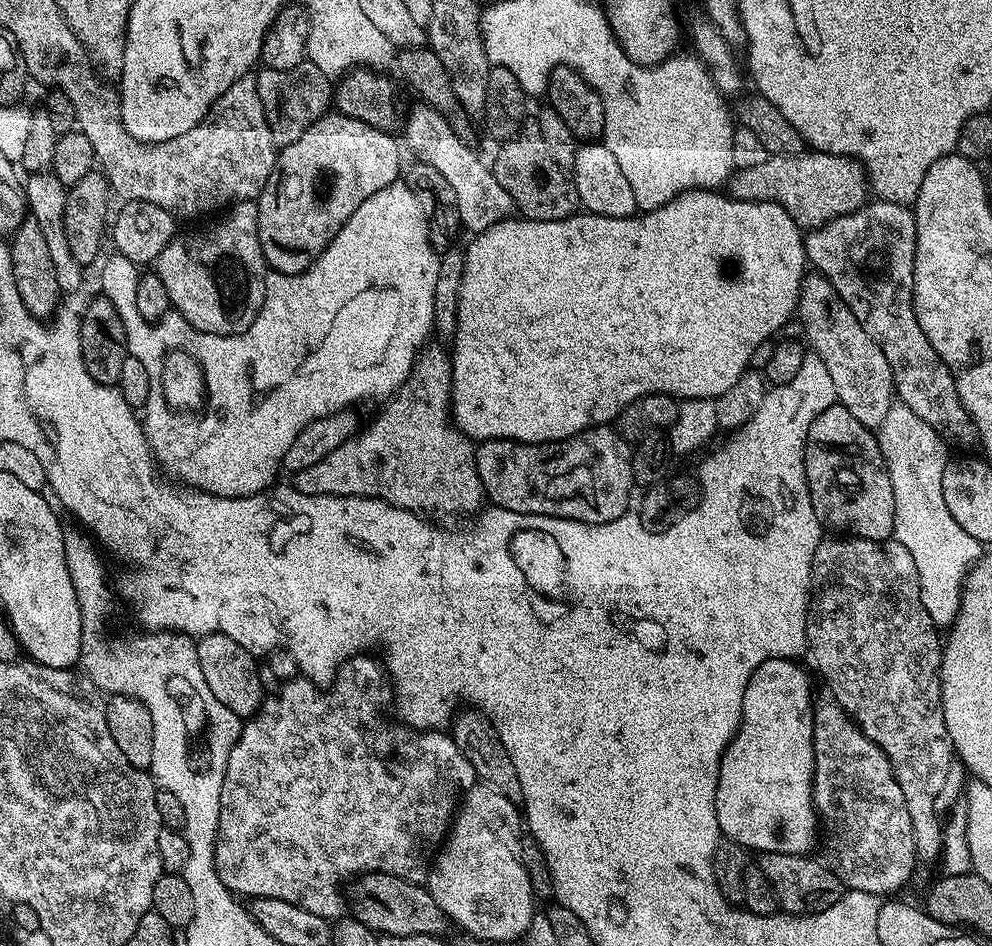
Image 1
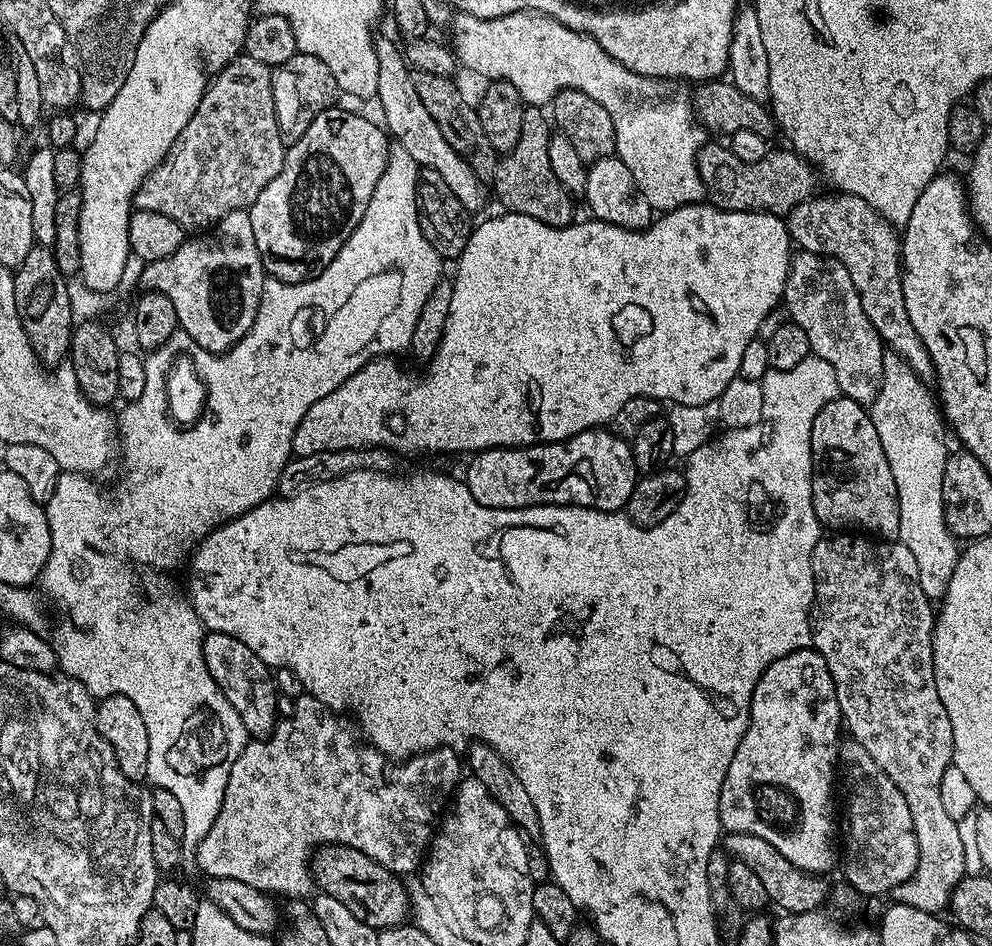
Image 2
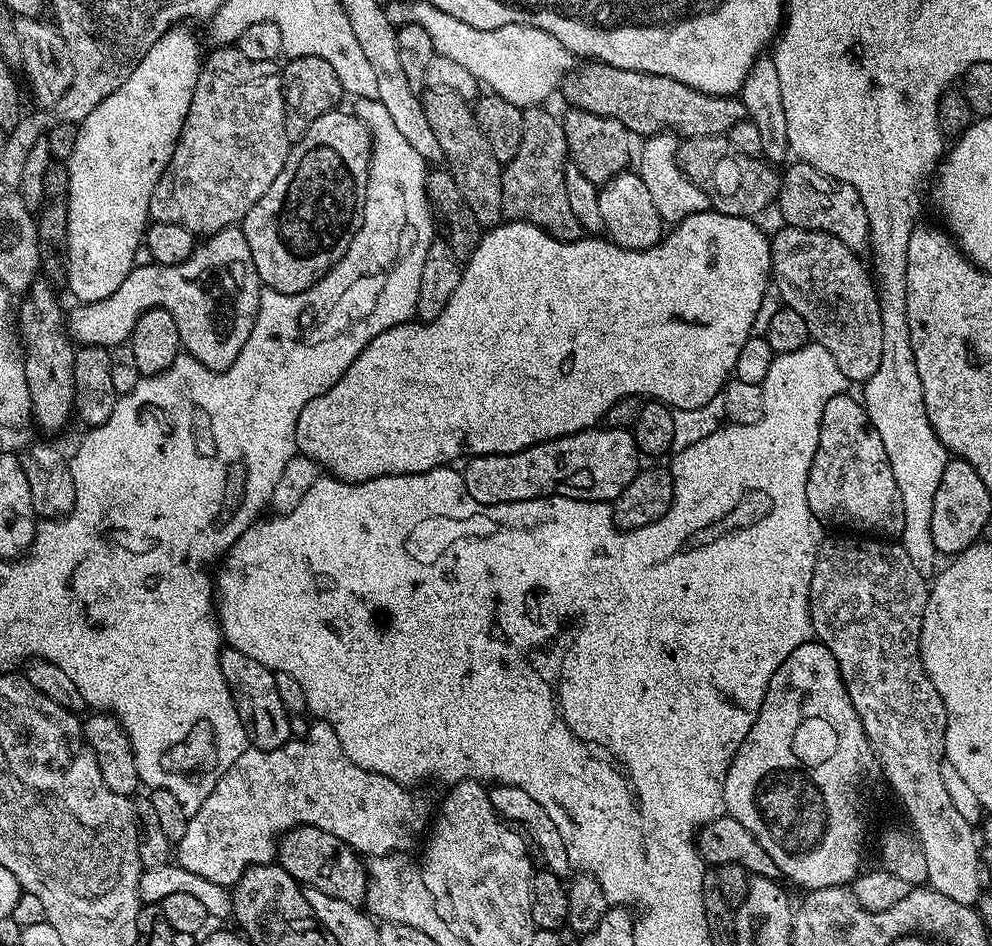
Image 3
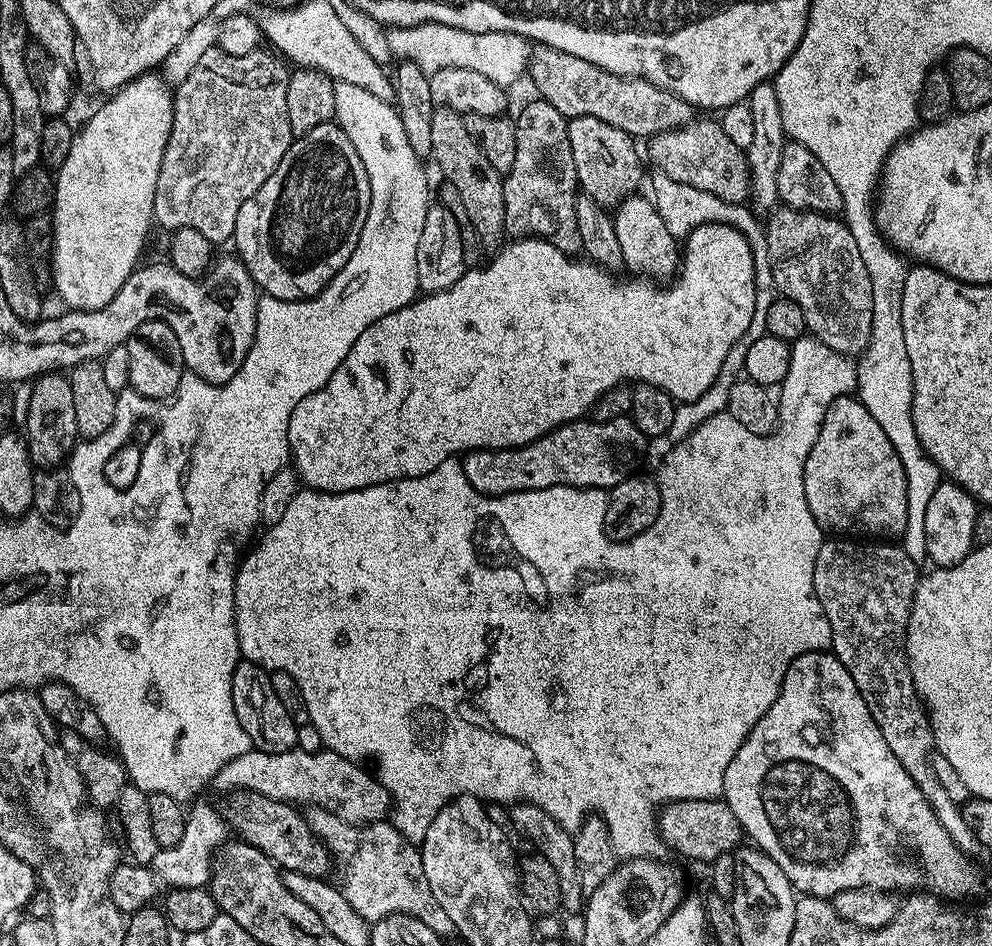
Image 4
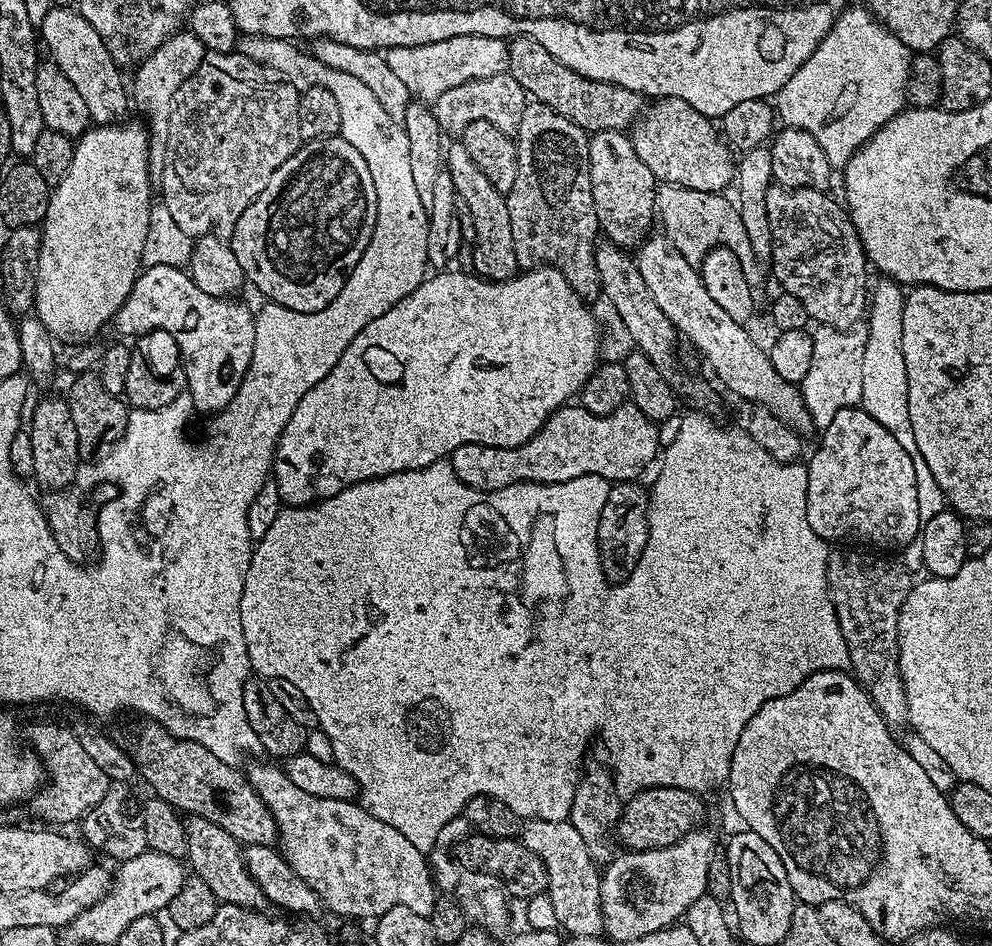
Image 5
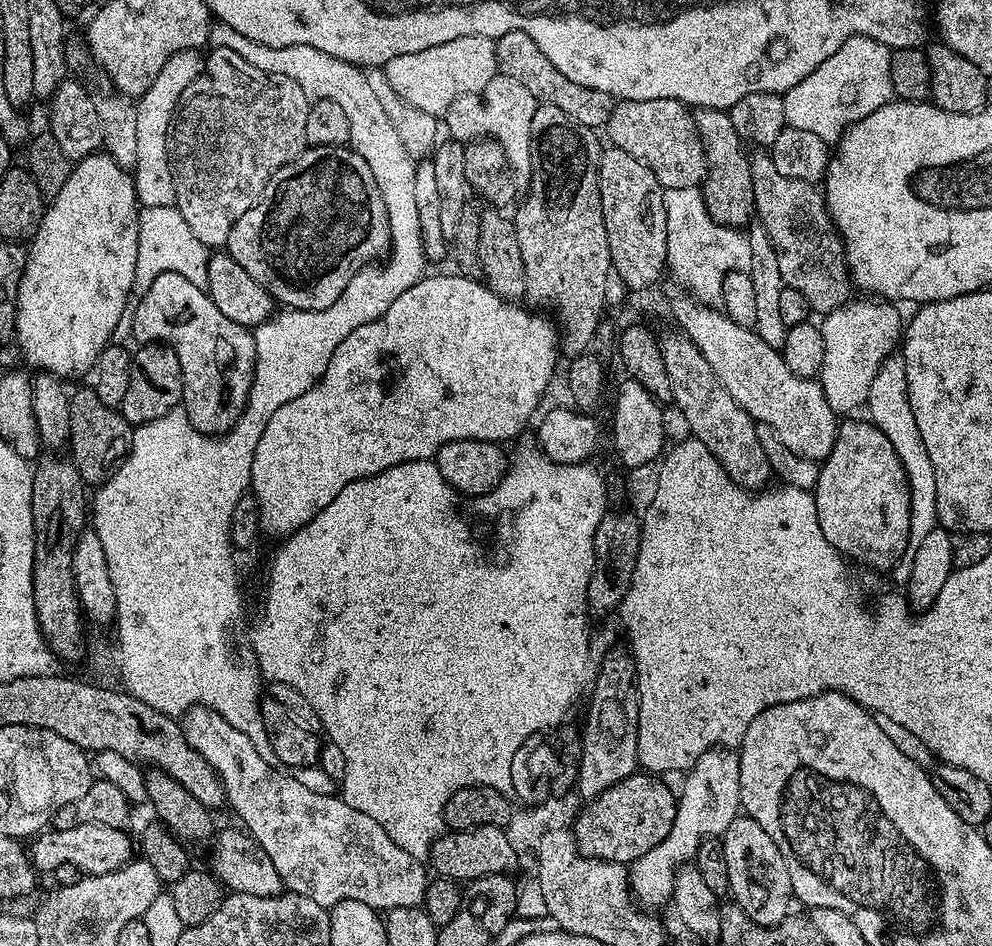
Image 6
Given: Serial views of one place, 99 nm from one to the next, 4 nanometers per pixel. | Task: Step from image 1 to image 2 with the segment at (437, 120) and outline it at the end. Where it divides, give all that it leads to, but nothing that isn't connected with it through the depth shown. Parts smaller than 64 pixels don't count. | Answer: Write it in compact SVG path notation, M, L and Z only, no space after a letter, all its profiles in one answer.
M376 40L376 53L378 54L378 90L375 99L380 100L380 108L384 111L383 123L395 143L401 144L410 153L410 158L421 168L438 170L438 175L450 186L451 192L458 197L458 202L469 214L476 211L490 200L490 192L484 189L485 181L469 166L467 160L446 142L442 130L438 130L438 122L430 118L426 106L422 106L422 98L418 98L418 90L414 90L412 81L414 72L410 67L405 53L392 40Z

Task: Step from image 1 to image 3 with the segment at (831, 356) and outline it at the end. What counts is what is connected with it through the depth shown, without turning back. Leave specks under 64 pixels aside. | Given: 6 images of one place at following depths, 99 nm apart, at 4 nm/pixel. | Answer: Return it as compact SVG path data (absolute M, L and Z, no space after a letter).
M791 226L781 227L781 232L777 236L771 237L772 241L772 278L771 283L780 291L781 301L787 307L798 310L798 314L802 314L802 318L806 318L806 326L808 327L808 335L817 344L821 344L826 350L830 350L832 360L838 362L838 370L842 370L842 374L846 374L849 382L863 382L868 380L874 374L874 370L878 370L878 362L882 362L882 314L880 313L880 303L876 297L876 286L873 277L870 275L869 269L864 268L864 264L860 261L861 257L857 253L850 250L850 246L846 246L842 242L838 242L838 238L834 238L825 232L811 232L805 228L794 228Z

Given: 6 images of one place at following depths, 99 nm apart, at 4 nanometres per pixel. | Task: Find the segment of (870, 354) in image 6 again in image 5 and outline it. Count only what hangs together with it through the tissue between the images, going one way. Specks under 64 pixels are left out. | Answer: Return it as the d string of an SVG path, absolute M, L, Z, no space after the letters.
M828 324L819 325L812 334L813 357L810 370L798 387L817 429L823 430L830 426L830 421L834 419L834 414L838 414L838 410L859 405L862 398L862 358L866 354L867 337L867 327L842 329L831 328Z

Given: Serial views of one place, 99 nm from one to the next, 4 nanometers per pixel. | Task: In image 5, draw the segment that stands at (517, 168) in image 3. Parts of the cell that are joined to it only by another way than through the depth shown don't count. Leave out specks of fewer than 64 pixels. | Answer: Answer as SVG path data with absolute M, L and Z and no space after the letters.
M528 102L524 105L522 122L516 127L514 136L518 178L514 178L514 186L506 195L510 210L510 234L514 238L517 265L524 270L541 266L557 268L585 302L591 301L591 296L601 295L600 275L594 260L601 231L590 186L589 133L570 122L570 118L555 112L550 106Z

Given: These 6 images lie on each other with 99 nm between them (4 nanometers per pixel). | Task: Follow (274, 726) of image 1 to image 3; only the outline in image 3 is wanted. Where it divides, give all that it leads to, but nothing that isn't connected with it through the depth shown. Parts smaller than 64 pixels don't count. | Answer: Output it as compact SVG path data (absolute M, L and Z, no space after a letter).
M323 722L313 725L305 740L293 738L281 748L269 752L249 746L238 762L234 762L234 766L218 778L210 798L206 798L206 802L202 802L202 806L198 806L195 814L188 818L186 834L174 848L175 863L190 870L190 874L207 878L209 882L231 886L255 864L273 863L280 837L300 824L318 826L318 830L326 830L342 838L342 842L346 842L355 852L370 858L389 856L391 852L407 853L408 847L416 839L421 839L426 828L424 812L412 793L413 789L407 784L399 784L394 778L350 762L338 742L338 734L334 734L330 725Z

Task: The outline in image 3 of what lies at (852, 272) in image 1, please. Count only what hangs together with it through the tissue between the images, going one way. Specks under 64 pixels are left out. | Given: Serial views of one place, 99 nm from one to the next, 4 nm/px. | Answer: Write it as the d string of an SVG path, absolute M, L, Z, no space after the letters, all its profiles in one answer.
M792 162L783 169L778 197L779 208L785 225L830 234L838 238L838 242L850 246L850 250L857 254L863 253L863 248L865 251L869 247L868 219L862 206L862 198L858 198L858 190L814 170L814 166Z

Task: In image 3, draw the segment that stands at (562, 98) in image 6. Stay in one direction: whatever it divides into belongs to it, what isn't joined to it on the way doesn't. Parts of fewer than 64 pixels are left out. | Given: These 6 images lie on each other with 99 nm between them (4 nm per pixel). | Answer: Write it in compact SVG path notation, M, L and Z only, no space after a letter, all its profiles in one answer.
M584 62L581 66L573 67L572 71L564 78L562 93L569 101L571 107L581 108L590 114L598 114L606 118L614 118L622 122L622 126L628 128L629 133L640 135L640 138L647 138L656 135L658 132L671 132L680 138L697 136L724 136L730 130L730 126L736 126L738 122L748 119L746 106L742 106L739 95L715 96L694 90L686 86L686 82L678 82L674 78L665 76L651 76L645 72L634 70L622 70L618 66L610 66L599 62Z

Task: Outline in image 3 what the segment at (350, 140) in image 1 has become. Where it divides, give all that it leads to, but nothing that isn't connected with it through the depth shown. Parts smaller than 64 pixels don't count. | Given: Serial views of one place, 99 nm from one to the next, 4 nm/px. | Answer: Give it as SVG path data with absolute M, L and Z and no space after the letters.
M333 110L322 114L322 118L318 118L306 129L304 137L291 145L286 162L282 166L282 174L278 174L278 178L270 182L270 190L266 190L266 194L262 194L262 198L258 198L258 202L254 202L254 206L250 206L250 210L244 215L242 227L246 234L246 243L250 246L250 258L254 258L256 273L259 274L260 283L264 288L273 288L275 292L282 294L298 294L305 292L307 288L313 288L340 261L342 254L346 254L350 242L354 242L354 234L358 234L364 217L366 178L368 177L368 164L372 161L372 139L368 133L368 127L356 115L351 111L340 111Z

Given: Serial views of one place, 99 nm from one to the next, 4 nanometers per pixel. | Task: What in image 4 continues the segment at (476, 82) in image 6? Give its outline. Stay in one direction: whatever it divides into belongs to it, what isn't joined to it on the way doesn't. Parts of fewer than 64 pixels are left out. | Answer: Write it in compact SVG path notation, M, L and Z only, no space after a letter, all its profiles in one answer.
M419 24L409 28L389 27L386 31L386 42L390 42L390 50L397 61L414 62L423 72L431 74L447 68L475 70L478 74L486 74L486 78L490 78L490 82L494 82L505 90L511 89L511 84L518 83L520 79L525 79L530 55L529 41L513 32L471 32L441 24Z

